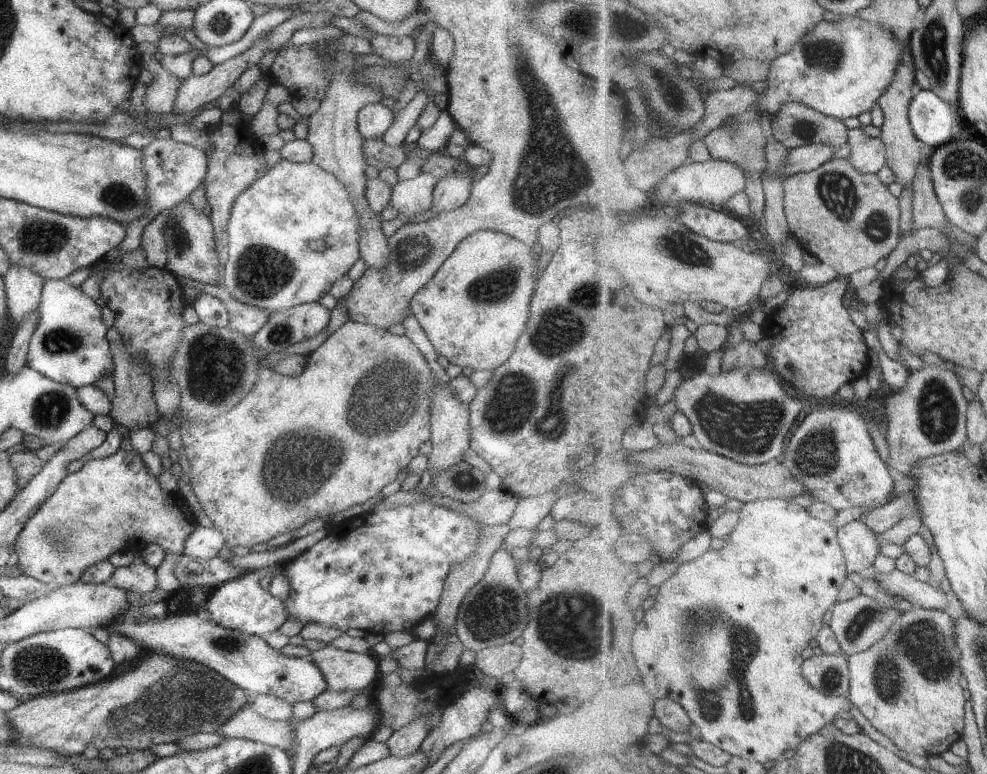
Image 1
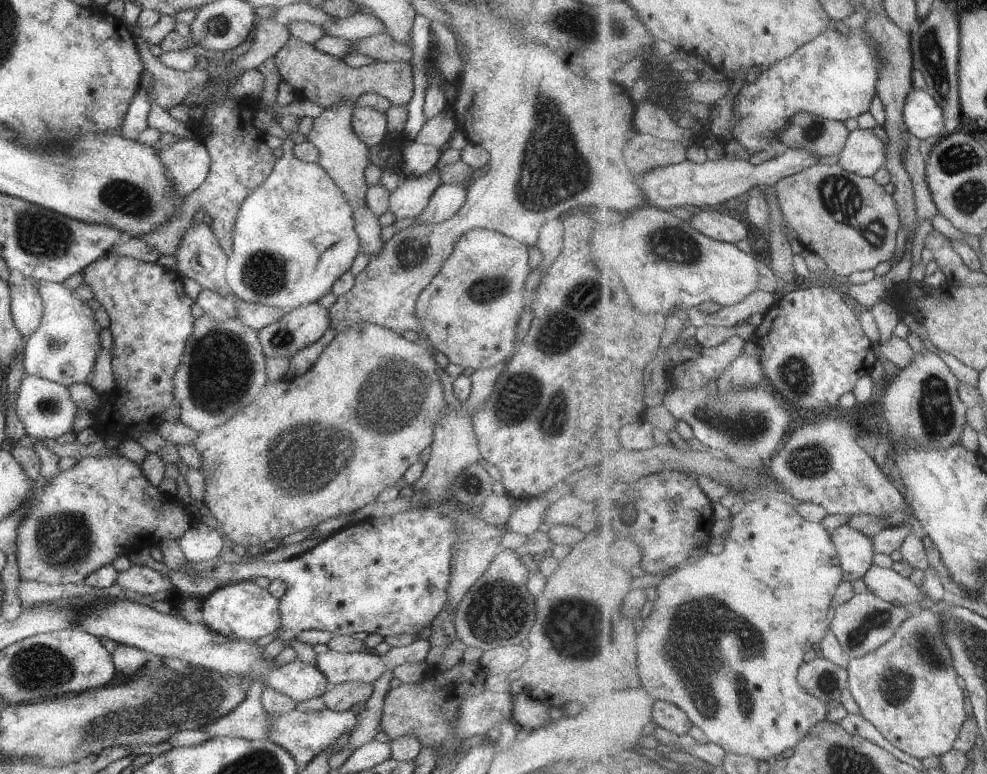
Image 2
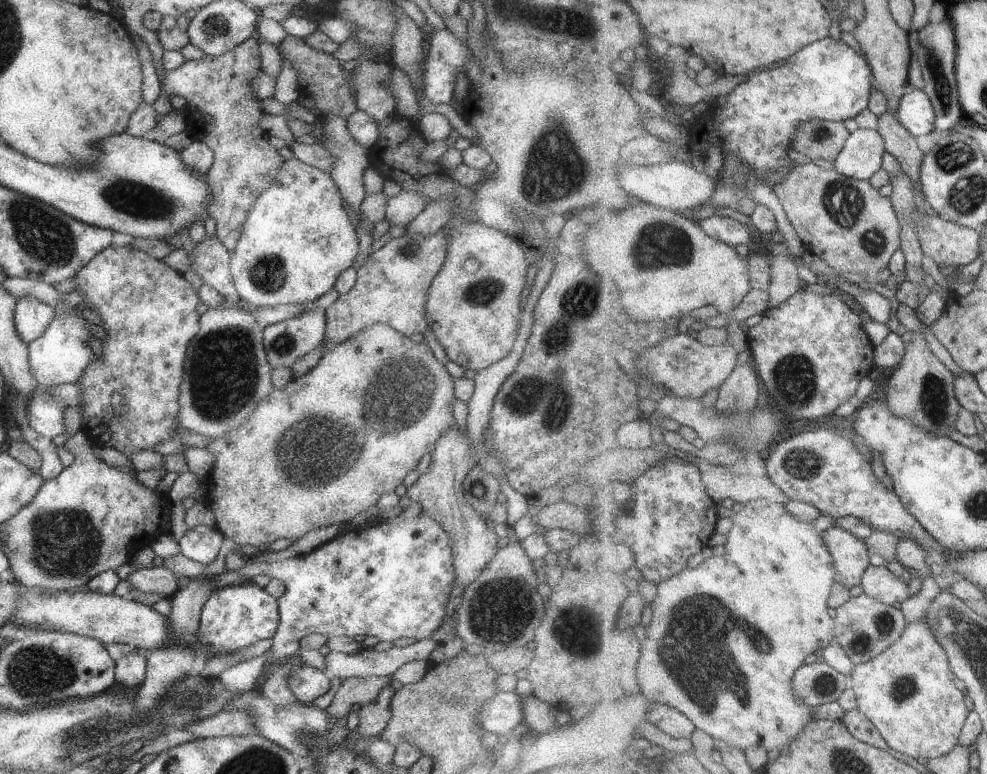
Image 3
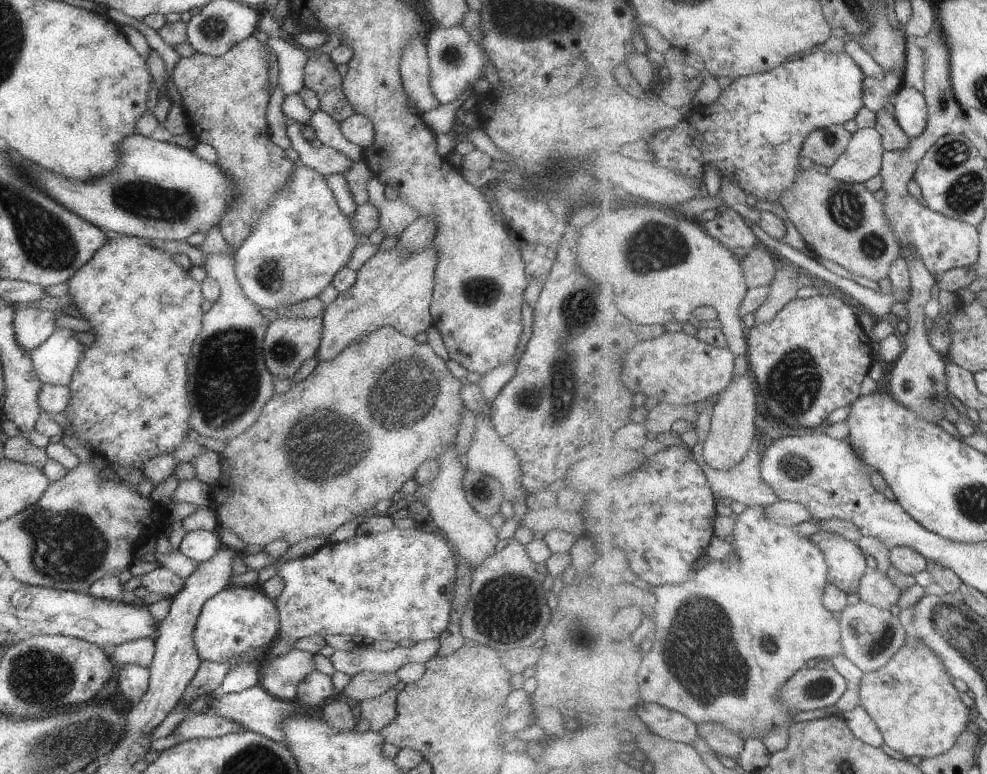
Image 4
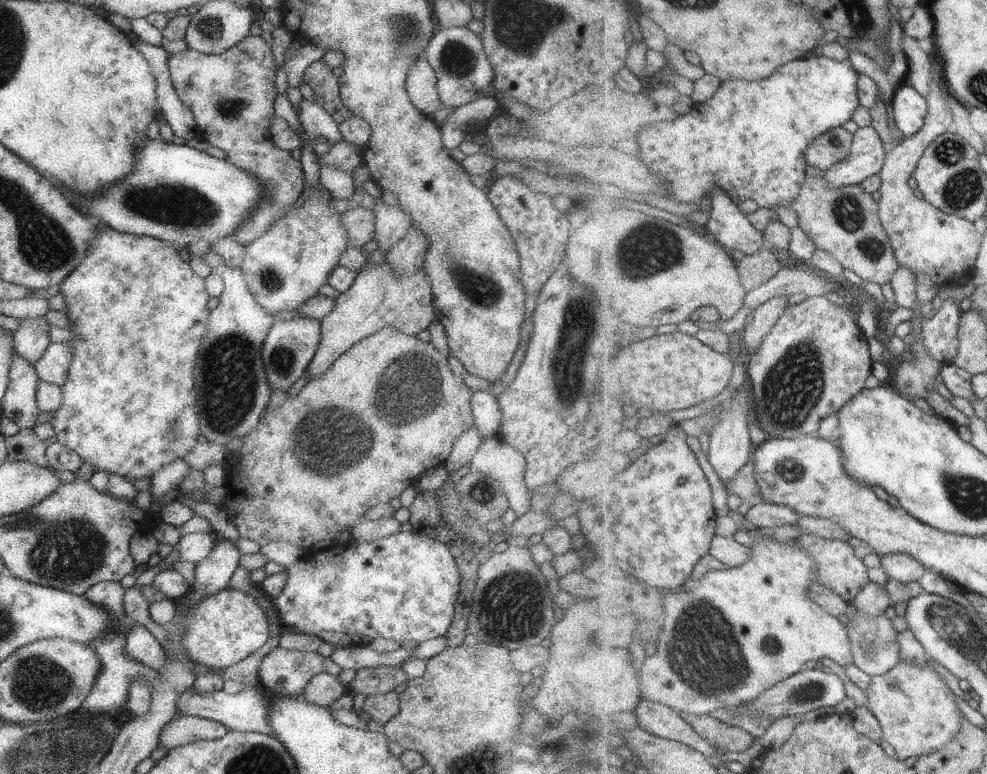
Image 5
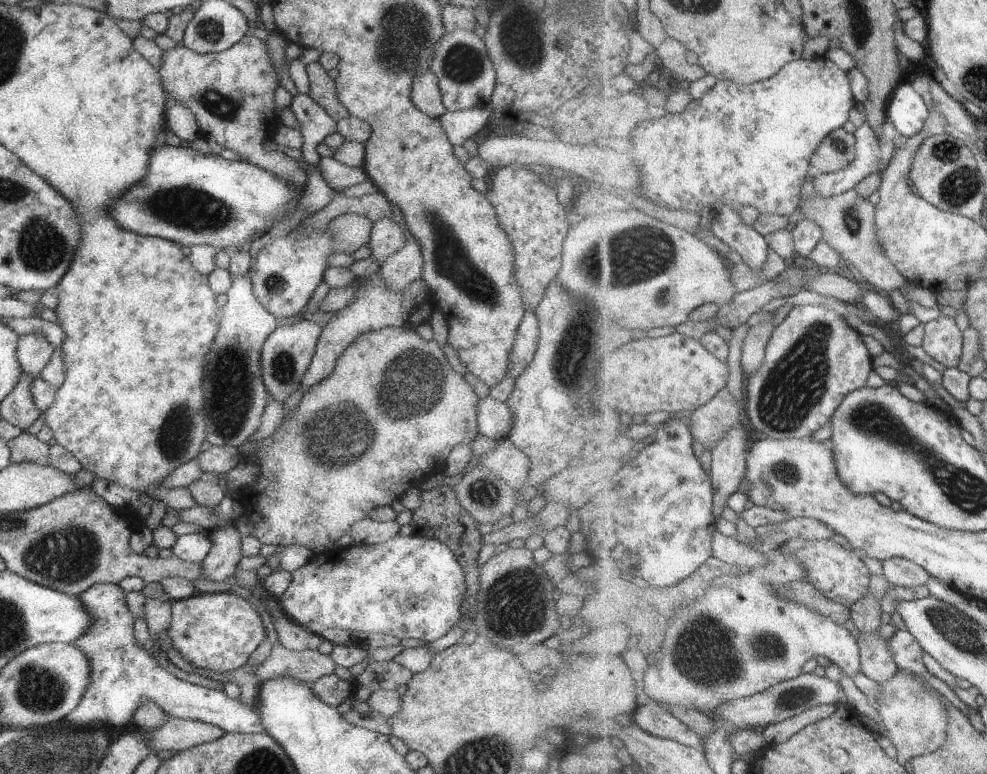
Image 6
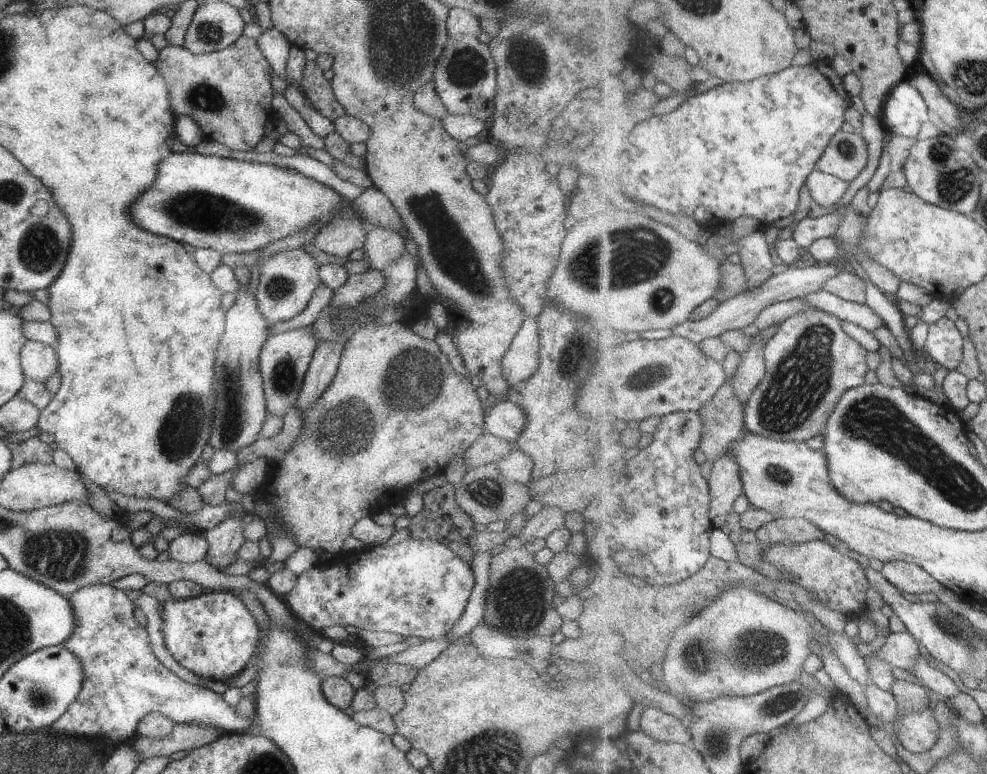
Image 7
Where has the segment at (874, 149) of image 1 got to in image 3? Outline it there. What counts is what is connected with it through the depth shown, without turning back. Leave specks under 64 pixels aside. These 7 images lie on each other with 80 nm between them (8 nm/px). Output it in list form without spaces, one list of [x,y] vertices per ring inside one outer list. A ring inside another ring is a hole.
[[[858,128],[851,132],[833,168],[847,178],[870,181],[883,169],[886,149],[878,130]]]

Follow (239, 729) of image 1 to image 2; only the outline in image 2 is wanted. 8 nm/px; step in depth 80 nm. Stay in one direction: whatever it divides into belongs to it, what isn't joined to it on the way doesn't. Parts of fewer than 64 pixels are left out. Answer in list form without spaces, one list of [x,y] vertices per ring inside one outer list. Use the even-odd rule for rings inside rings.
[[[259,682],[250,684],[246,691],[246,697],[239,706],[235,706],[231,712],[219,720],[203,726],[202,732],[214,737],[231,737],[247,740],[268,740],[271,720],[261,708],[259,696],[264,690]]]

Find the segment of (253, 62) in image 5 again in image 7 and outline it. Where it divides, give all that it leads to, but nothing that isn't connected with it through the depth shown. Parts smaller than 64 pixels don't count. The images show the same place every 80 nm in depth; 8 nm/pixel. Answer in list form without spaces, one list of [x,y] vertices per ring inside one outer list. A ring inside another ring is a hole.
[[[241,34],[225,48],[205,54],[193,54],[182,46],[166,45],[157,54],[152,64],[167,85],[172,114],[191,117],[191,120],[201,126],[207,139],[215,140],[230,150],[251,151],[264,136],[264,124],[272,110],[271,98],[274,91],[270,81],[270,66],[259,50],[256,39]]]

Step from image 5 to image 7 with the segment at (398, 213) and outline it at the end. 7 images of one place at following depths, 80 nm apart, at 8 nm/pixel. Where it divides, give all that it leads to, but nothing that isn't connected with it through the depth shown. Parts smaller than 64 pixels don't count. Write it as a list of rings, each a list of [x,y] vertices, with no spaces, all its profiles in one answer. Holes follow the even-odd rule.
[[[383,227],[369,229],[361,247],[362,259],[367,261],[369,268],[379,272],[391,266],[405,252],[402,236]]]

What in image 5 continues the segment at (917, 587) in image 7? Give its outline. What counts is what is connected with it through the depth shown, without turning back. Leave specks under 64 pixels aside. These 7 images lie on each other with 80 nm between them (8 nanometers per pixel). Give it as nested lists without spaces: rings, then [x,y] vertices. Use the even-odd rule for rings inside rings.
[[[890,554],[880,557],[881,566],[887,576],[902,583],[920,581],[928,571],[915,557],[904,554]]]

